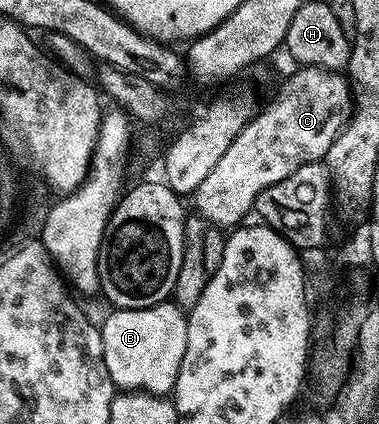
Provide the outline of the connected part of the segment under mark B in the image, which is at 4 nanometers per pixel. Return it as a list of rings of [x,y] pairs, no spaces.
[[[169,299],[154,307],[113,308],[111,312],[99,330],[106,371],[110,371],[113,386],[120,391],[171,394],[176,388],[178,367],[182,367],[182,355],[186,355],[188,318],[185,310]]]

